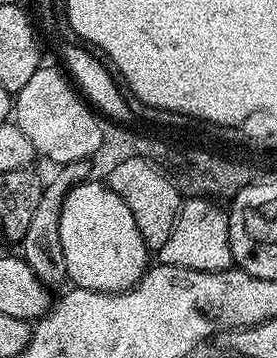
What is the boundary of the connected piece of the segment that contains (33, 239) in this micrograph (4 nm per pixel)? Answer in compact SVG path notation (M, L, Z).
M89 160L72 161L70 164L59 166L51 181L43 186L39 206L32 215L31 225L25 232L25 237L20 243L20 255L32 267L33 274L40 279L42 285L56 289L56 286L67 282L67 264L64 261L63 247L60 246L60 211L68 191L90 176Z

